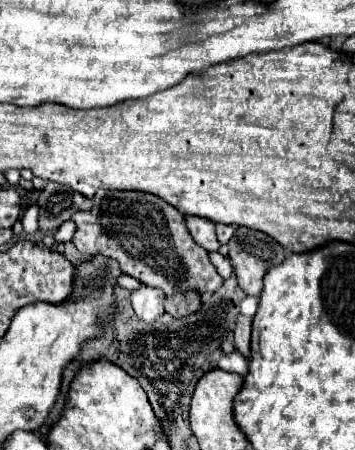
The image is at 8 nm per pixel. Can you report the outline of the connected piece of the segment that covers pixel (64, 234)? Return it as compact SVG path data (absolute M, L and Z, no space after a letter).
M67 222L67 224L61 224L61 226L59 226L59 230L55 232L53 238L55 238L59 244L63 244L63 242L69 242L69 240L71 240L73 232L75 232L75 224Z

